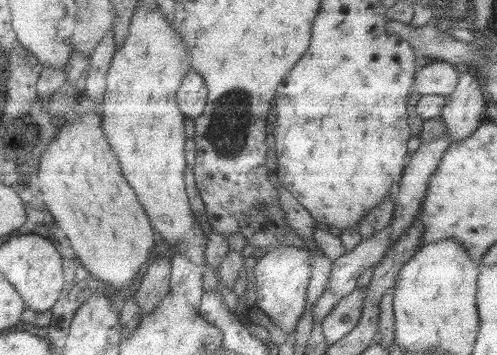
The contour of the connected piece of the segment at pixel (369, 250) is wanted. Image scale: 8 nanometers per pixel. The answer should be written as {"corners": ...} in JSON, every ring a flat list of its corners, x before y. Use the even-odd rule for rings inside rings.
{"corners":[[385,226,373,236,362,239,349,252,332,261,331,271,323,293,311,307,312,323,319,322,333,311,335,302,355,289,357,277,368,267,383,258,390,246,389,226]]}

